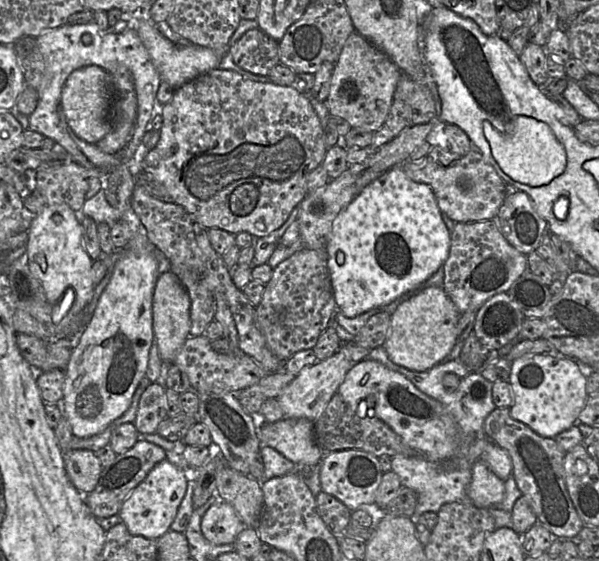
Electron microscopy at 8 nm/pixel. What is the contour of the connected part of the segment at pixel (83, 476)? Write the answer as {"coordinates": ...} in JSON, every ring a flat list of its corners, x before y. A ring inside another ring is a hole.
{"coordinates":[[87,449,64,453,64,465,71,483,84,496,95,489,103,470,97,454]]}

